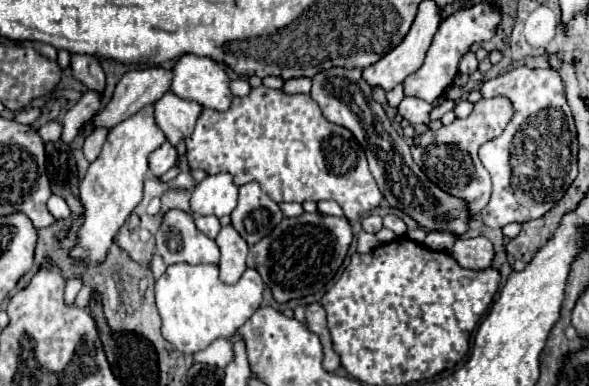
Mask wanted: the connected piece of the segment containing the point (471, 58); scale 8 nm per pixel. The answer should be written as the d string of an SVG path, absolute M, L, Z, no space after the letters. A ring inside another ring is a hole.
M466 52L466 54L462 56L462 60L460 60L460 72L462 72L462 74L472 74L476 68L478 68L476 56L474 56L472 52Z

